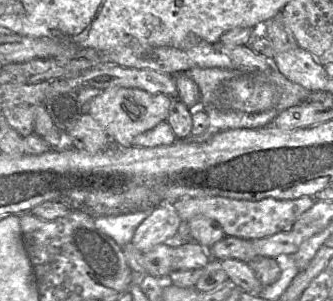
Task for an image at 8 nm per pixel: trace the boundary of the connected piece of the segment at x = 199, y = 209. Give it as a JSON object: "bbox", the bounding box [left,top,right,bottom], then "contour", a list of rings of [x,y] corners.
{"bbox":[164,196,316,240],"contour":[[[208,196],[208,197],[198,197],[198,198],[180,198],[180,199],[175,200],[172,203],[164,203],[164,204],[170,204],[175,209],[178,216],[180,217],[180,219],[183,222],[187,222],[188,220],[190,220],[191,218],[193,218],[195,216],[202,215],[202,216],[205,216],[205,217],[208,217],[210,219],[213,219],[213,220],[217,221],[220,224],[220,226],[221,226],[221,228],[222,228],[222,230],[223,230],[223,232],[226,236],[233,236],[233,237],[237,237],[237,238],[241,238],[241,239],[252,239],[252,240],[254,240],[254,239],[265,238],[265,237],[274,235],[276,233],[284,232],[284,231],[290,229],[291,226],[294,224],[294,222],[304,212],[309,210],[315,204],[315,202],[316,202],[315,197],[309,197],[309,196],[303,196],[301,198],[293,199],[293,200],[279,200],[279,199],[274,199],[274,198],[265,198],[265,199],[260,200],[260,201],[237,200],[237,199],[231,199],[231,198],[221,197],[221,196]]]}

